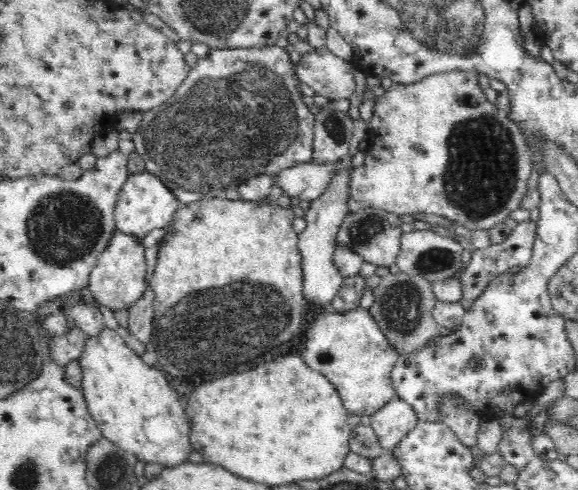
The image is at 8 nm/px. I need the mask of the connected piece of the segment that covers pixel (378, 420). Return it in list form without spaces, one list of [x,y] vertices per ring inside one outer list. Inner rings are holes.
[[[399,396],[380,407],[369,419],[371,427],[381,440],[381,445],[388,450],[393,449],[419,422],[419,416],[413,406]]]

